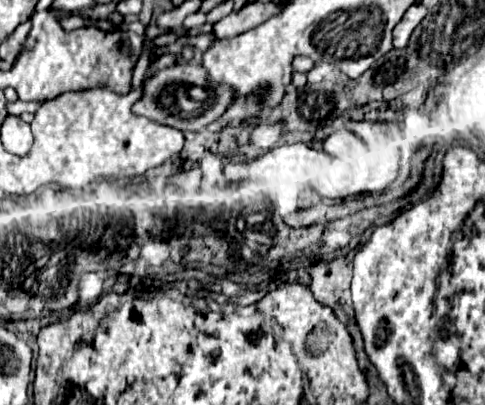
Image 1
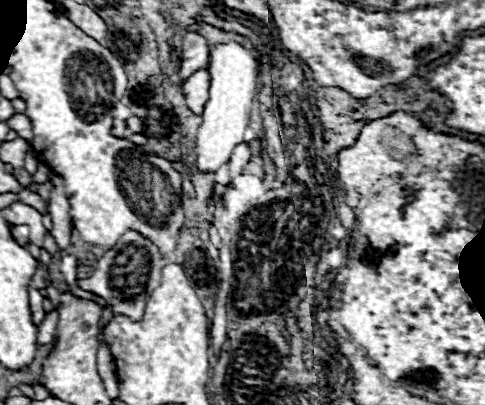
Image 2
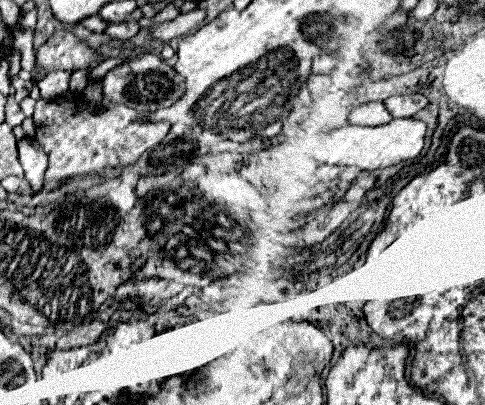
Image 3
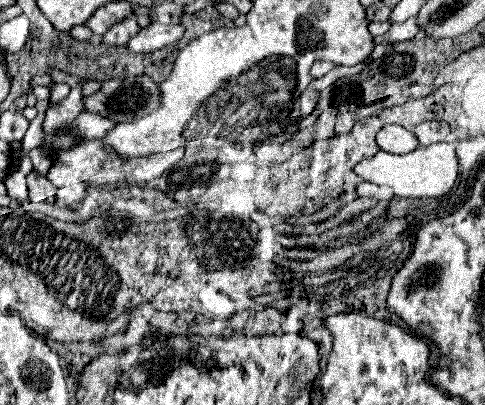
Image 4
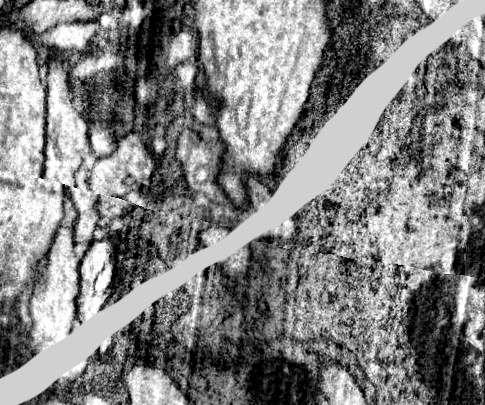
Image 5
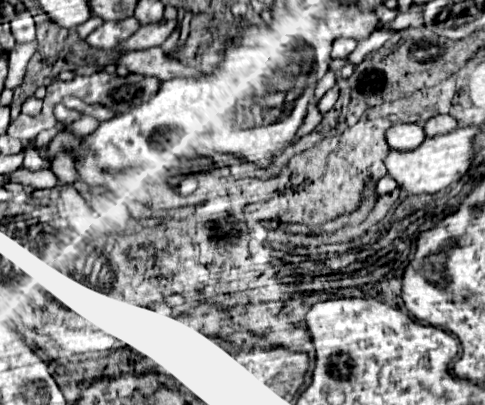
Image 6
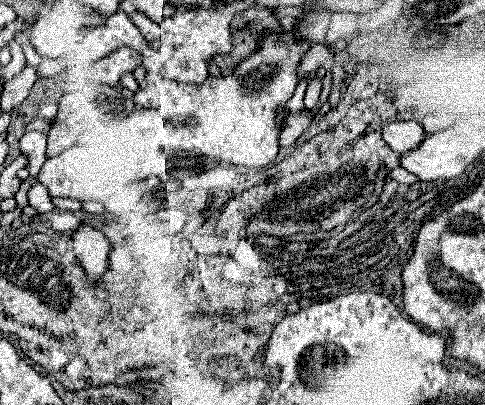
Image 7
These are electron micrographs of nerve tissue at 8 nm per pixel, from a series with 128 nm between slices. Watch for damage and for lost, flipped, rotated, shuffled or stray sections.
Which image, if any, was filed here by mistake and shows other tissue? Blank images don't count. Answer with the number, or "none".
5

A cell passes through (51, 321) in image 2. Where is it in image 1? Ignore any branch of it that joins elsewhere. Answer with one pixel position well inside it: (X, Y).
(72, 22)

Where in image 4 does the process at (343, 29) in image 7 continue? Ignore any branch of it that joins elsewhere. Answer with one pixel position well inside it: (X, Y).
(321, 69)

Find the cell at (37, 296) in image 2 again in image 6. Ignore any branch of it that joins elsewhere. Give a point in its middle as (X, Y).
(111, 1)

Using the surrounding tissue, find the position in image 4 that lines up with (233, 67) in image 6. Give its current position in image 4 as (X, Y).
(215, 77)

